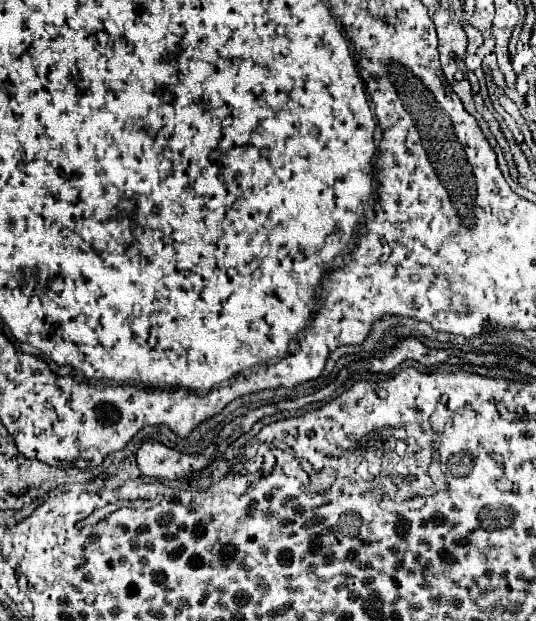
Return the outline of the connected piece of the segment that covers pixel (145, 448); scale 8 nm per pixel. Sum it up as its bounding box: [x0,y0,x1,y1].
[137,442,215,482]

